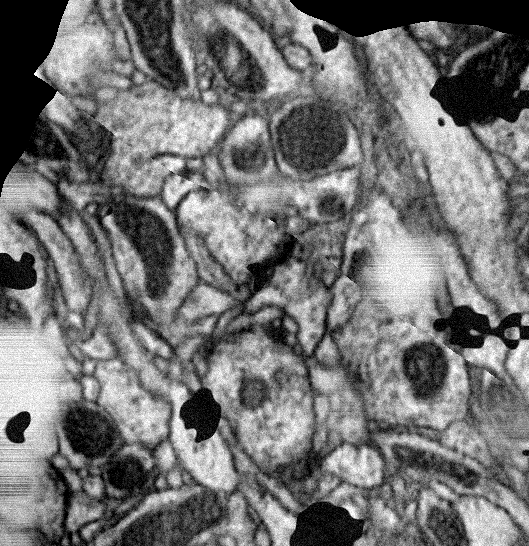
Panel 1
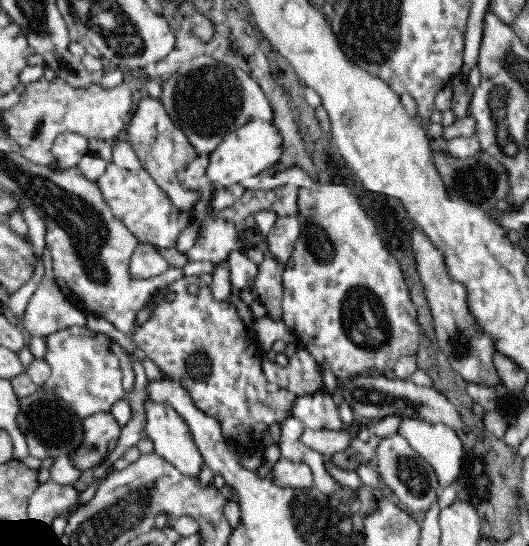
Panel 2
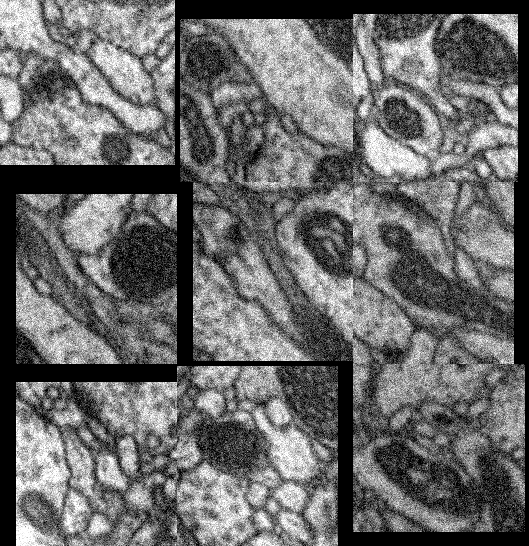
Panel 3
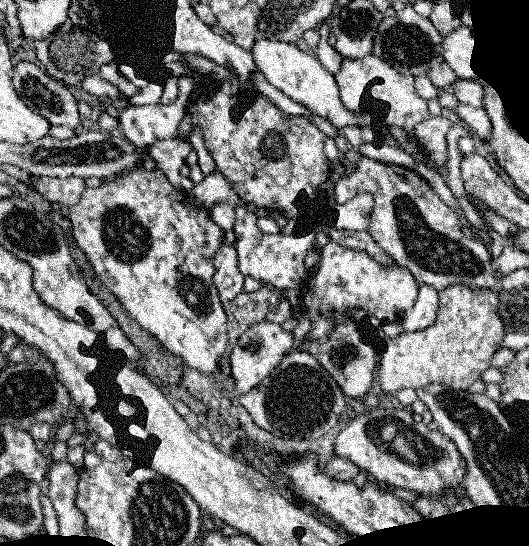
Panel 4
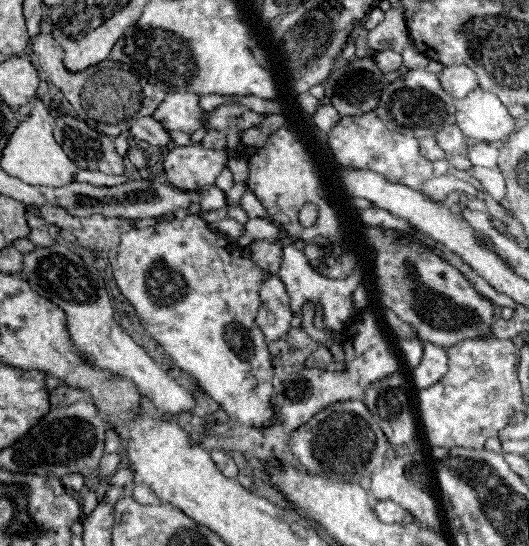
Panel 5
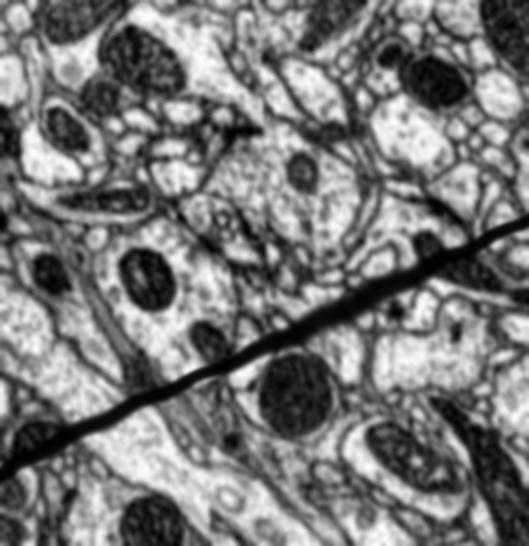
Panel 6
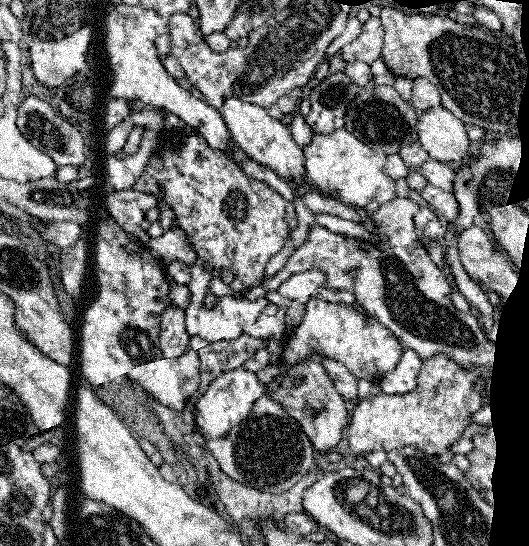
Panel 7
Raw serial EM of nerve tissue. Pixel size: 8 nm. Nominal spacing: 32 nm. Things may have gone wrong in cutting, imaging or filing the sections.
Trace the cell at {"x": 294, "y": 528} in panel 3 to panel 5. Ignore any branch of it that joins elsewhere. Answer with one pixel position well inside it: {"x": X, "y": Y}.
{"x": 490, "y": 179}

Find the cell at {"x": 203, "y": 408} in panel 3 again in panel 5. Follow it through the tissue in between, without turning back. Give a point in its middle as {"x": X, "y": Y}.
{"x": 389, "y": 61}

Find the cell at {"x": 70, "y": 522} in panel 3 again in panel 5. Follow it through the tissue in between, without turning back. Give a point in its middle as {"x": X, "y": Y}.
{"x": 274, "y": 318}

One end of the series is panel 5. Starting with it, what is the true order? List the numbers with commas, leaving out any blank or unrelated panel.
5, 1, 4, 7, 6, 2, 3

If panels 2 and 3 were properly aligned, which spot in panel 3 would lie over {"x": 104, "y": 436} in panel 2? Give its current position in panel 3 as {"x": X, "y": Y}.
{"x": 180, "y": 445}

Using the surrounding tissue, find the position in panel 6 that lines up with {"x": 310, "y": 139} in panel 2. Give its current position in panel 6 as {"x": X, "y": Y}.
{"x": 189, "y": 414}

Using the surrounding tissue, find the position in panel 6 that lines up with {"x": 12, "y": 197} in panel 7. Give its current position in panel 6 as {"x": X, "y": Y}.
{"x": 42, "y": 202}

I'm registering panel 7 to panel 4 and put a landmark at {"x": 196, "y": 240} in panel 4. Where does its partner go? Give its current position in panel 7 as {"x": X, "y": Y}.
{"x": 147, "y": 294}

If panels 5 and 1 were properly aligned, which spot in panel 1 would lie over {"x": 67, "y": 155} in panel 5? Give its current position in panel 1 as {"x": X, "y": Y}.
{"x": 462, "y": 524}

